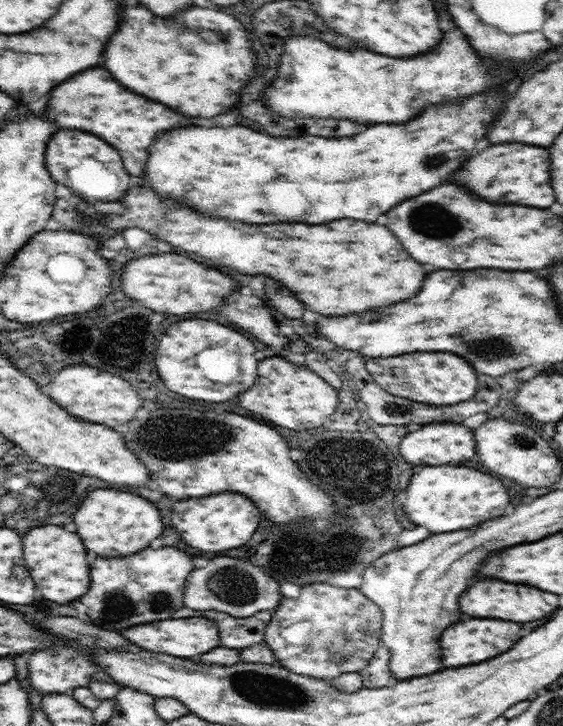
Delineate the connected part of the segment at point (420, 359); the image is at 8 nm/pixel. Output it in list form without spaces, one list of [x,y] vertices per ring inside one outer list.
[[[414,352],[390,358],[363,357],[368,372],[386,392],[406,396],[416,402],[434,406],[458,404],[462,400],[470,400],[479,388],[477,372],[464,358],[452,352]]]

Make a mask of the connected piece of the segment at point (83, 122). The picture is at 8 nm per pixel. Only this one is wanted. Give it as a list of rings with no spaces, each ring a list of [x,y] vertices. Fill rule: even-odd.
[[[94,66],[84,74],[74,74],[70,80],[64,80],[60,86],[56,86],[50,94],[48,108],[48,116],[60,128],[80,128],[112,144],[122,154],[124,166],[131,176],[142,177],[144,174],[148,148],[154,144],[156,130],[162,134],[180,126],[190,126],[188,116],[152,102],[146,96],[130,94],[130,90],[118,84],[110,72],[100,66]]]

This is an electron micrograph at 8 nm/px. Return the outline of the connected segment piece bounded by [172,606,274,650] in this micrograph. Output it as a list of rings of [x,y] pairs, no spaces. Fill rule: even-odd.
[[[184,606],[172,614],[172,618],[190,618],[195,614],[217,624],[221,646],[242,649],[265,640],[265,632],[274,610],[258,611],[246,618],[236,618],[218,610],[194,610]]]

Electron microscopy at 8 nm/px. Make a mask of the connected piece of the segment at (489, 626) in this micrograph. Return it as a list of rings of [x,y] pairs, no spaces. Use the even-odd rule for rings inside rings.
[[[466,620],[466,622],[458,622],[450,628],[446,628],[446,632],[440,638],[442,660],[444,660],[443,668],[478,664],[478,662],[484,662],[486,658],[494,658],[494,656],[510,650],[516,644],[516,640],[520,638],[520,630],[522,630],[520,624],[506,622],[506,620]]]

